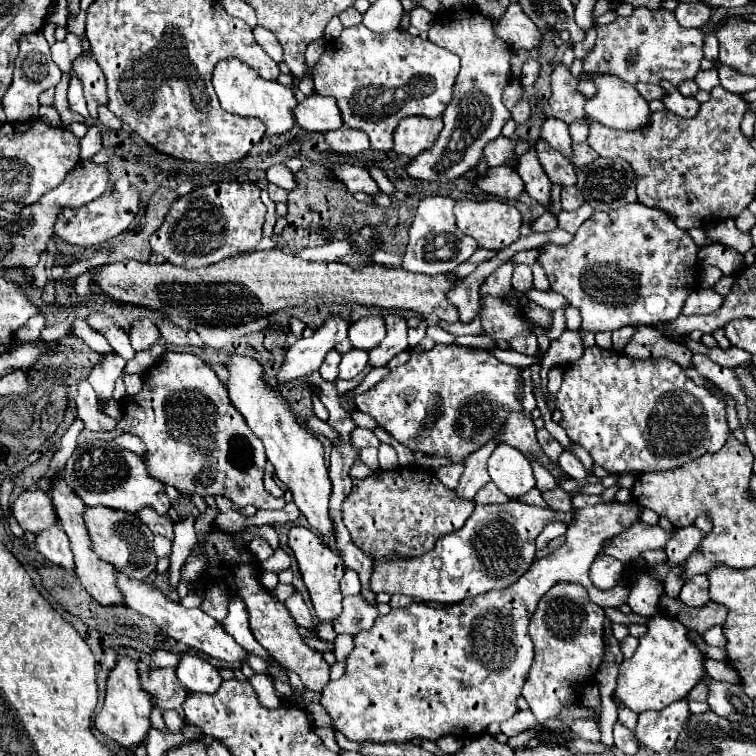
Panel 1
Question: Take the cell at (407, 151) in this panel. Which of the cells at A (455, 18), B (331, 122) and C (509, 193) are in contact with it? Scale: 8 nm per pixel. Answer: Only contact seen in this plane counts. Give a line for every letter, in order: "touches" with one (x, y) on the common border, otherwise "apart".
A: touches (432, 143)
B: apart
C: apart

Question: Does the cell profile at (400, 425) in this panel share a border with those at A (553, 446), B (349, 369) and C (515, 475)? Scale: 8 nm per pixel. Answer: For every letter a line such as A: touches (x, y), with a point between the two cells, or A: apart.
A: touches (544, 452)
B: apart
C: touches (515, 447)

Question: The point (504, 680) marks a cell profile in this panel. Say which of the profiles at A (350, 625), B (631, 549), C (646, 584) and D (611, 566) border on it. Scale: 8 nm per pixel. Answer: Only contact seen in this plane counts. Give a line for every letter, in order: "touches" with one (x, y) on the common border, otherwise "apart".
A: touches (368, 627)
B: touches (618, 534)
C: touches (629, 592)
D: touches (592, 582)

